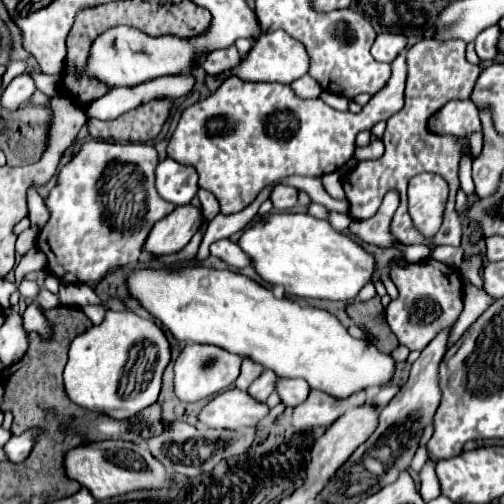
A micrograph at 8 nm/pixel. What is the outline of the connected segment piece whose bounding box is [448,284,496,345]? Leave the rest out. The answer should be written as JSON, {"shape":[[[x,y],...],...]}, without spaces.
{"shape":[[[469,285],[464,291],[463,311],[452,327],[448,345],[454,345],[463,333],[472,325],[496,299],[488,297],[482,289]]]}

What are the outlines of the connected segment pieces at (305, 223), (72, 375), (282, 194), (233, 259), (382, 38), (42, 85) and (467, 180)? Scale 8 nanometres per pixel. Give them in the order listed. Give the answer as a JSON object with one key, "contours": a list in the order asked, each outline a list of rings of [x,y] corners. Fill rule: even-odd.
{"contours":[[[[272,213],[268,219],[256,219],[240,237],[238,245],[252,257],[258,275],[272,283],[282,285],[288,295],[330,299],[330,301],[352,301],[366,283],[374,283],[376,259],[350,235],[344,235],[324,219],[316,219],[308,213]]],[[[108,311],[106,319],[100,325],[90,327],[88,331],[80,333],[70,345],[70,359],[64,369],[64,385],[68,397],[90,411],[110,415],[114,419],[128,419],[142,411],[144,407],[156,403],[160,389],[162,389],[162,373],[170,363],[170,343],[164,331],[152,323],[150,319],[142,319],[134,313],[116,313]],[[138,341],[150,341],[158,347],[158,361],[156,361],[156,385],[148,385],[136,399],[120,395],[120,379],[124,373],[124,365],[128,361],[128,351]]],[[[280,183],[280,185],[276,185],[276,187],[270,191],[270,201],[272,201],[274,209],[286,211],[286,209],[290,209],[290,207],[296,205],[296,201],[298,201],[298,189]]],[[[222,239],[222,241],[212,243],[210,253],[214,257],[220,257],[222,261],[226,261],[228,265],[232,265],[236,269],[242,269],[242,267],[250,265],[250,257],[236,243],[232,243],[230,239]]],[[[380,33],[370,49],[372,57],[380,63],[392,63],[396,55],[406,47],[406,37],[404,35],[394,35],[394,33]]],[[[30,71],[28,75],[34,79],[36,89],[40,89],[42,93],[46,93],[46,95],[54,95],[54,93],[56,93],[56,89],[58,89],[58,77],[38,75],[38,73],[34,73],[34,71]]],[[[464,157],[460,161],[460,187],[462,187],[462,191],[468,197],[474,195],[474,185],[472,185],[472,173],[470,173],[470,161],[468,161],[468,157]]]]}

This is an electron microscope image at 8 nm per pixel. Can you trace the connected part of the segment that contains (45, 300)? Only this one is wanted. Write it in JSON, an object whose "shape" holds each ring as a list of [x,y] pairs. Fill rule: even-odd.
{"shape":[[[42,289],[40,295],[38,295],[38,303],[40,303],[44,309],[54,309],[54,307],[60,305],[60,297],[54,295],[54,293],[50,293],[50,291],[46,291],[46,289]]]}

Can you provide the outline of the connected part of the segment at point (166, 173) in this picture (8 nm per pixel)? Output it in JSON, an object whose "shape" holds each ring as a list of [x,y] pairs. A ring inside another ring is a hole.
{"shape":[[[164,159],[156,167],[156,191],[172,205],[188,205],[196,197],[198,177],[192,167]]]}

